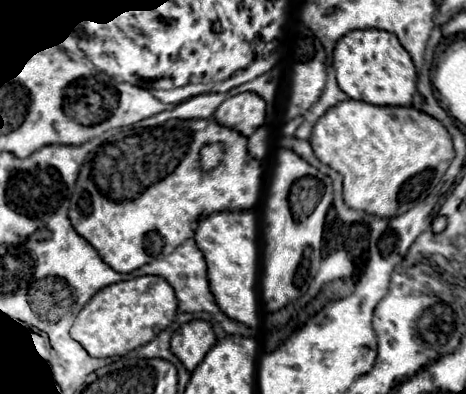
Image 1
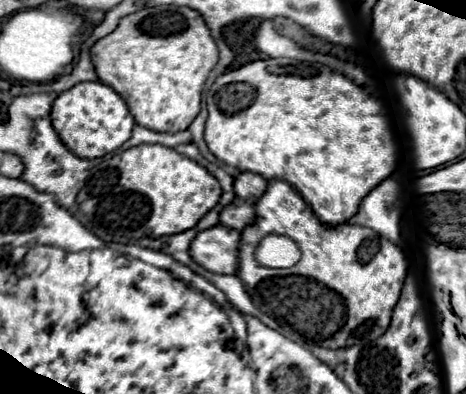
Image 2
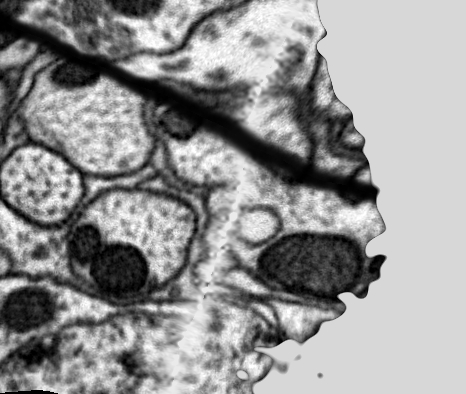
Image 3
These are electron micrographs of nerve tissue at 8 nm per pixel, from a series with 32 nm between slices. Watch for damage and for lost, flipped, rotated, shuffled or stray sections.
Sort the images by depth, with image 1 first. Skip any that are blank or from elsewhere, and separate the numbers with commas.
1, 3, 2

